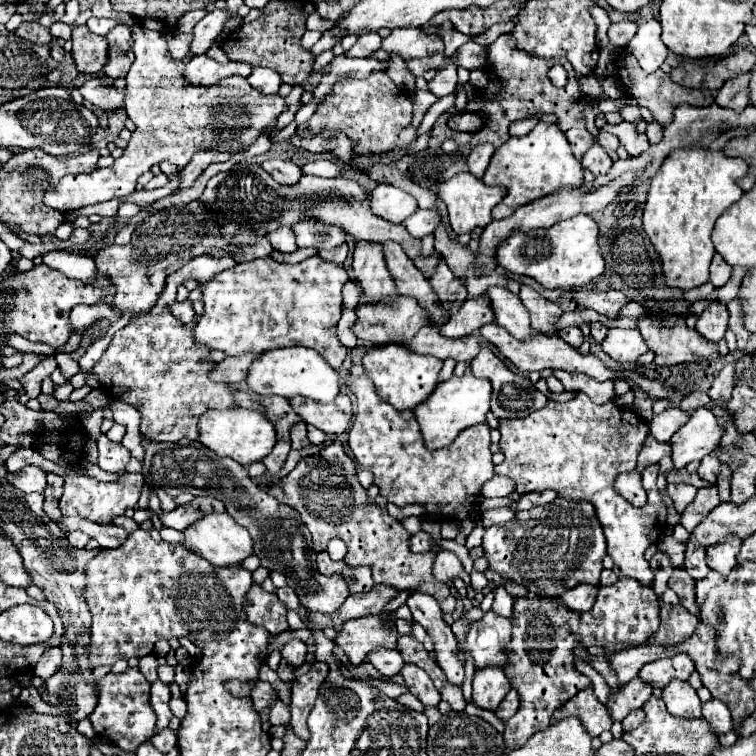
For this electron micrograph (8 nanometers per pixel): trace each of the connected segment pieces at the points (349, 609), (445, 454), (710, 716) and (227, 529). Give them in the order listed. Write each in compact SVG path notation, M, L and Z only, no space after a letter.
M374 585L374 589L370 593L350 595L338 611L334 611L330 615L328 613L308 613L308 619L318 629L338 627L340 623L354 619L354 617L378 615L386 607L386 603L390 603L396 595L398 595L398 591L392 585Z
M350 377L346 379L346 385L358 399L358 415L348 431L348 445L356 463L374 473L374 485L380 487L380 495L394 505L442 505L442 519L458 517L466 511L460 507L468 507L468 499L474 499L474 509L470 509L468 517L472 517L474 525L482 523L482 487L496 475L490 451L490 427L474 425L464 429L446 449L430 451L422 443L422 433L412 411L398 411L382 401L374 389L374 383L366 377Z
M716 699L702 703L702 717L708 721L712 733L716 733L716 735L728 733L734 727L728 707L722 701L716 701Z
M210 513L210 515L204 515L200 521L196 521L194 525L190 525L184 531L184 535L186 535L184 547L188 547L192 553L202 555L212 565L220 565L220 567L240 565L246 557L254 555L250 533L242 525L238 525L228 513Z

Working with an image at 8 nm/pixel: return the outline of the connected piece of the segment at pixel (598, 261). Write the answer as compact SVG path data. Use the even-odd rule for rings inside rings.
M576 215L554 223L548 229L514 233L496 251L496 261L508 273L528 275L548 289L580 287L604 273L604 259L598 247L598 223L590 215Z

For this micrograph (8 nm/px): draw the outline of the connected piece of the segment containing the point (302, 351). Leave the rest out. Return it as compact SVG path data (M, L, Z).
M282 347L282 349L274 349L274 351L266 351L262 353L250 367L248 373L248 387L260 395L280 395L280 397L294 397L294 395L302 395L314 401L322 401L322 403L330 403L334 401L334 397L340 393L344 385L342 373L332 369L328 365L326 359L320 357L320 353L316 353L314 349L308 347Z

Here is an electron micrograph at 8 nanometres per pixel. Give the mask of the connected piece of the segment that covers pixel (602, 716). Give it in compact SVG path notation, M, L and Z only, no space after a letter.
M586 687L586 689L578 691L570 701L566 701L560 709L556 709L552 715L552 723L562 721L564 717L570 717L570 715L580 717L586 731L592 737L598 737L602 731L610 729L614 723L606 705L596 699L594 687Z

